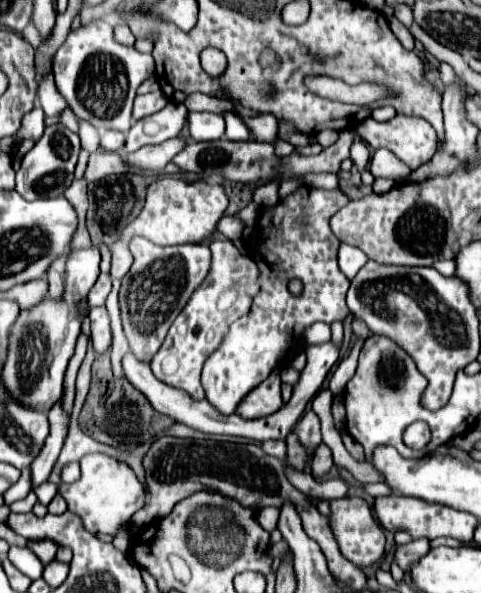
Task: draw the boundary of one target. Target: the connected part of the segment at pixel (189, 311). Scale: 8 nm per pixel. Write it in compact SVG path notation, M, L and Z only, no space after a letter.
M214 240L210 244L210 250L210 274L206 276L202 286L192 294L190 302L180 312L180 316L174 320L162 348L154 354L150 362L150 368L158 380L188 392L196 400L204 398L204 390L200 386L200 372L204 362L208 360L208 354L212 354L220 346L220 340L224 340L224 334L228 334L234 322L248 316L254 296L260 292L260 270L252 258L244 258L230 240Z

